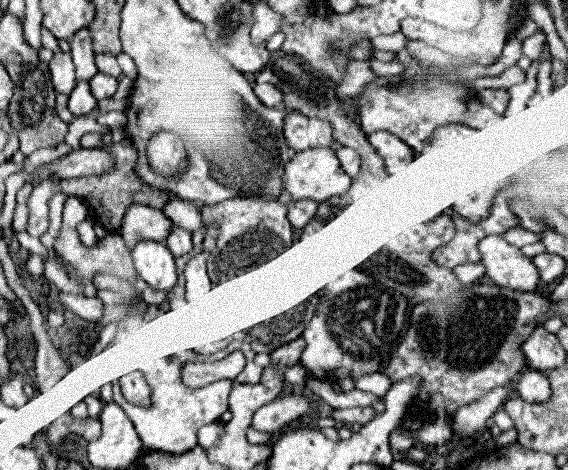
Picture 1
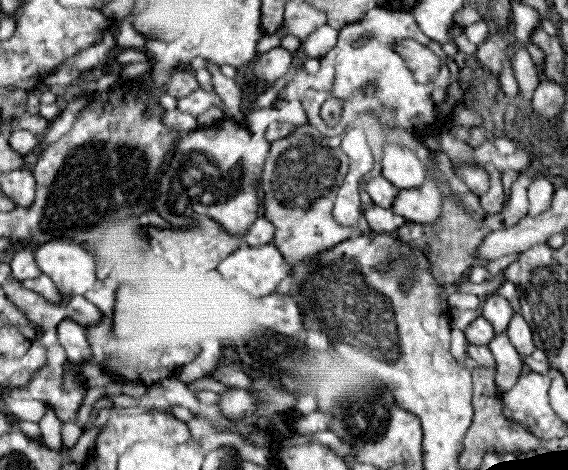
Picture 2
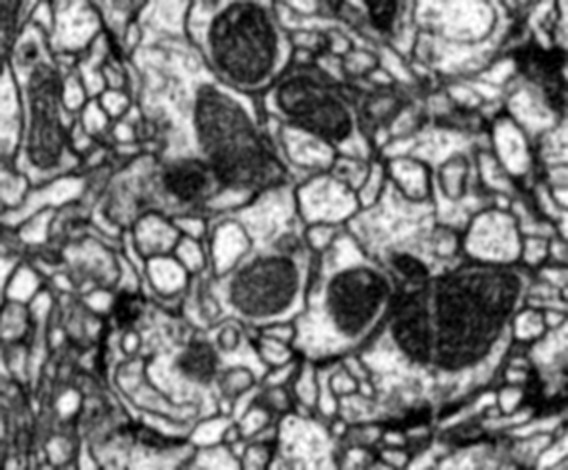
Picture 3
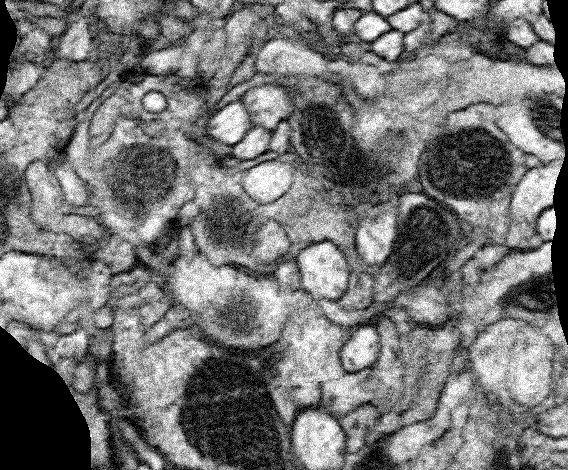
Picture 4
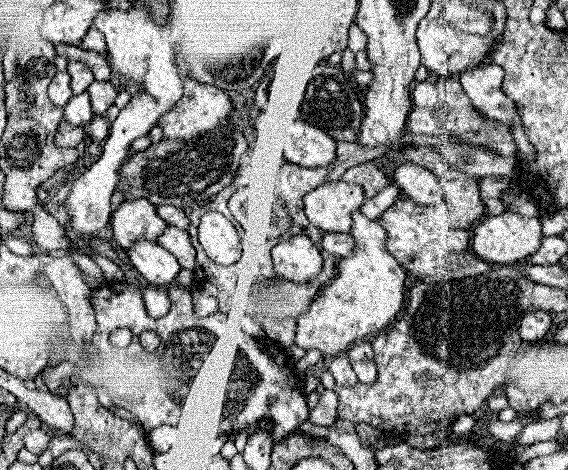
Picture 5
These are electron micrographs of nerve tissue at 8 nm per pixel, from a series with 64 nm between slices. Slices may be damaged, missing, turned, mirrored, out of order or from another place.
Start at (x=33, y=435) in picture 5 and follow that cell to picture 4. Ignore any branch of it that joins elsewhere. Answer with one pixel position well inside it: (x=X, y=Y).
(x=37, y=43)

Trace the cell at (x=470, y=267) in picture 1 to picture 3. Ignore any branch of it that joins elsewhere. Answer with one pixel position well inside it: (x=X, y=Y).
(x=448, y=242)

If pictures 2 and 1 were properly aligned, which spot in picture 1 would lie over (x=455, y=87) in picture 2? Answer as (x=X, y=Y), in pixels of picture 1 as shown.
(x=95, y=339)

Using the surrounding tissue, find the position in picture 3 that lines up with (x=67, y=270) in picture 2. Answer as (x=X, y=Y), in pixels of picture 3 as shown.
(x=495, y=240)

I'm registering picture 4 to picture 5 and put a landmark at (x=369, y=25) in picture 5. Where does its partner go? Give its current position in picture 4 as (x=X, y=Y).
(x=508, y=265)

